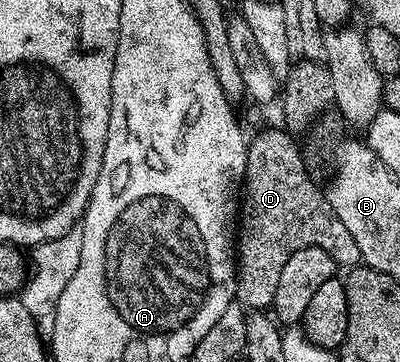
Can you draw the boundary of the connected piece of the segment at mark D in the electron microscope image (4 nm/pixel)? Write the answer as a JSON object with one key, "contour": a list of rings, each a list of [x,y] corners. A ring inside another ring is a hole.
{"contour":[[[279,129],[262,131],[248,143],[244,198],[240,203],[240,238],[236,243],[236,299],[246,309],[266,309],[273,304],[280,269],[284,269],[288,257],[292,257],[296,249],[324,249],[324,253],[328,253],[328,257],[332,257],[338,265],[354,265],[360,260],[356,240],[352,233],[348,233],[344,221],[340,221],[340,217],[336,217],[330,208],[323,188],[310,178],[306,163],[302,160],[302,148],[297,142],[294,144],[294,139],[291,132]]]}

